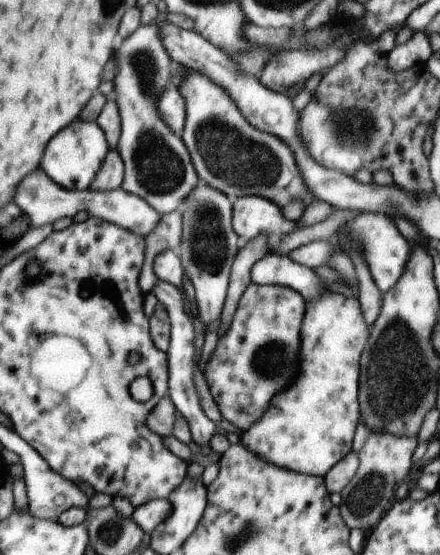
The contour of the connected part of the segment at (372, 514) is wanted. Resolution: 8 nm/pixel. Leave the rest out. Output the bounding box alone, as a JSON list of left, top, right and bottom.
[337,432,419,534]

